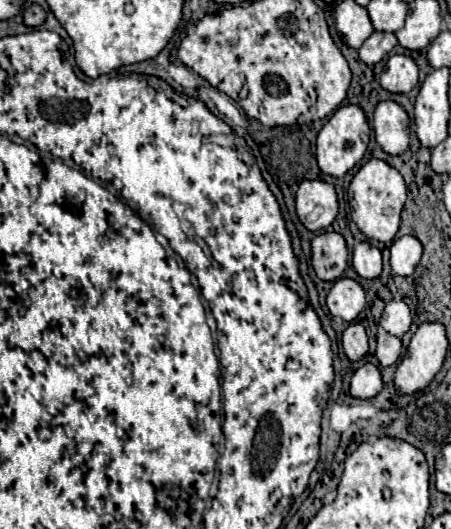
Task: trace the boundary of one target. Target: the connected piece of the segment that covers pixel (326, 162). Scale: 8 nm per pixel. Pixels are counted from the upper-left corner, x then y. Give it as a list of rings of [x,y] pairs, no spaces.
[[[352,104],[338,108],[332,114],[332,118],[324,124],[324,128],[318,132],[316,160],[318,160],[320,170],[328,176],[342,178],[348,170],[352,170],[362,160],[366,146],[368,146],[368,140],[370,140],[370,128],[368,128],[364,112],[358,106],[352,106]]]

